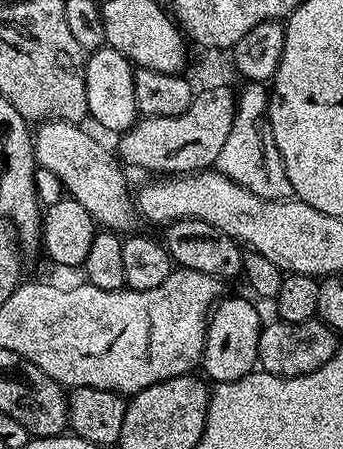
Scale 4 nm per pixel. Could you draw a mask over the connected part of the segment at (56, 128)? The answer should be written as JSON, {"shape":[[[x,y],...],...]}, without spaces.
{"shape":[[[46,120],[38,123],[33,138],[33,149],[38,165],[59,178],[64,191],[79,206],[85,207],[87,214],[98,226],[105,230],[133,230],[139,224],[139,213],[135,207],[135,196],[129,193],[125,181],[126,169],[112,151],[109,152],[89,132],[81,129],[80,123],[71,120]]]}

